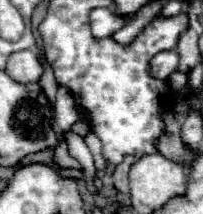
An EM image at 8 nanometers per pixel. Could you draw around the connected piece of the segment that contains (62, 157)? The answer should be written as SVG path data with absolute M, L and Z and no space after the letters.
M59 140L59 144L53 148L53 162L59 166L59 168L81 168L79 162L75 158L69 156L67 152L67 142L65 140Z

